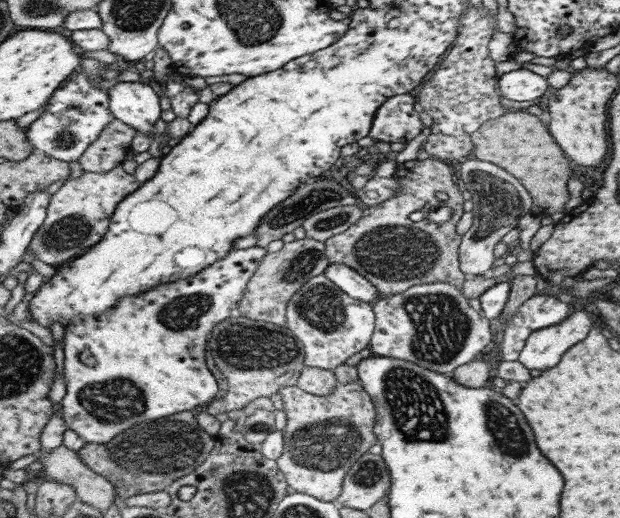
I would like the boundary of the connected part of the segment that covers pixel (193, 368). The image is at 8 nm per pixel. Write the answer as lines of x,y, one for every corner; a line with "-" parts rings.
257,245
245,249
232,248
222,259
214,261
212,265
190,277
162,283
158,289
154,287
154,291
144,291
140,295
128,295
118,299
114,307
102,315
72,317
72,321
64,327
62,337
62,365
66,389
60,404
64,425
72,429
85,443
102,445
142,421
154,421
191,411
196,405
210,402
218,393
218,385
204,362
206,335
220,321
235,314
244,286
264,254
265,248

